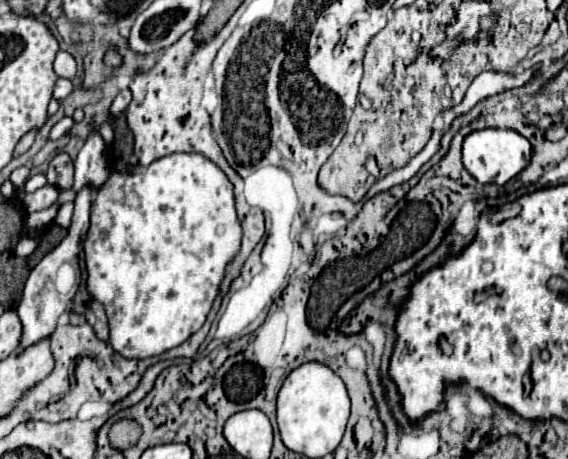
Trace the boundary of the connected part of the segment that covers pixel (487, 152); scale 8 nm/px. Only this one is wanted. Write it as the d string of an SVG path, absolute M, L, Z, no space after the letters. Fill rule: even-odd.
M496 128L478 130L466 136L462 146L462 162L466 170L482 184L504 186L530 164L530 158L532 158L532 144L516 130L496 130Z

